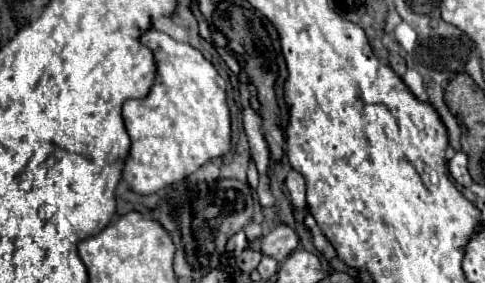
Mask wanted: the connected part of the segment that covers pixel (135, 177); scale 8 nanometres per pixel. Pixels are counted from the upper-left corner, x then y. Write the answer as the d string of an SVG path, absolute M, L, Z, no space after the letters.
M147 29L141 41L153 51L157 65L157 83L153 83L147 97L129 99L123 103L123 121L131 137L131 149L123 165L123 179L127 181L131 191L139 195L151 195L195 173L209 159L223 157L231 147L231 119L225 101L225 81L195 47L191 47L189 43L179 43L157 29Z

